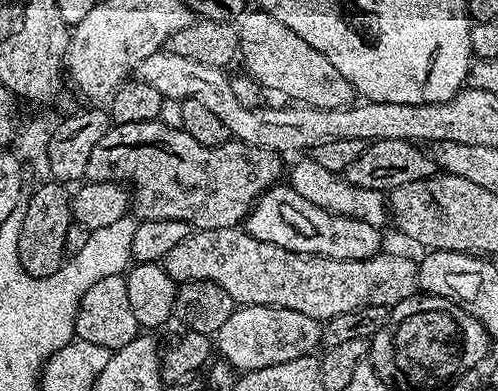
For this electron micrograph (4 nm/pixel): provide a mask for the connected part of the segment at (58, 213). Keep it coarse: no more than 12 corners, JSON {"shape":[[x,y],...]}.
{"shape":[[46,181],[17,224],[19,260],[35,279],[65,262],[71,195]]}

